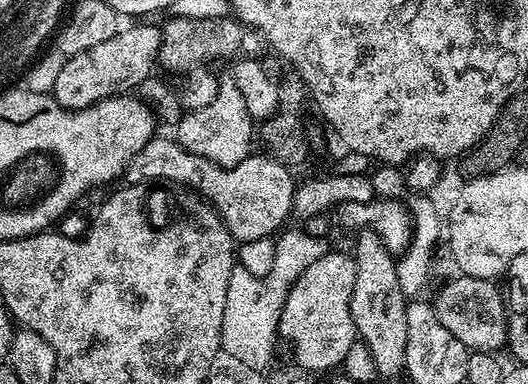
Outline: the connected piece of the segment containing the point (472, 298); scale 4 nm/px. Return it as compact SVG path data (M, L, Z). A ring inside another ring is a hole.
M458 274L457 279L445 283L437 291L437 299L432 300L439 321L447 328L470 352L485 351L497 353L506 346L509 337L509 317L507 303L503 291L496 282L470 275Z

